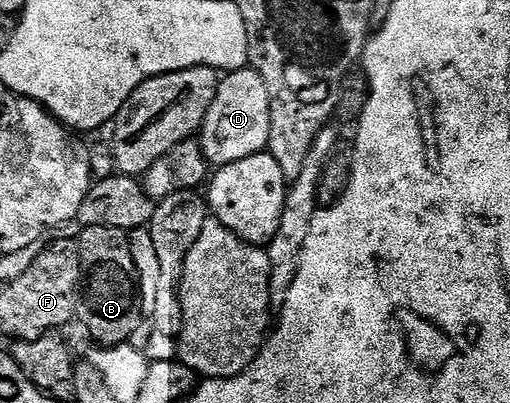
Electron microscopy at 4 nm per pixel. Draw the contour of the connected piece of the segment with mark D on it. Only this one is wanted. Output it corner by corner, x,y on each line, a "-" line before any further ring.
251,69
227,72
220,80
220,88
217,89
214,101
208,110
208,116
204,119
204,123
198,132
200,147
209,164
222,168
228,163
242,161
242,157
259,155
267,148
269,137
270,93
266,89
266,81
257,71

